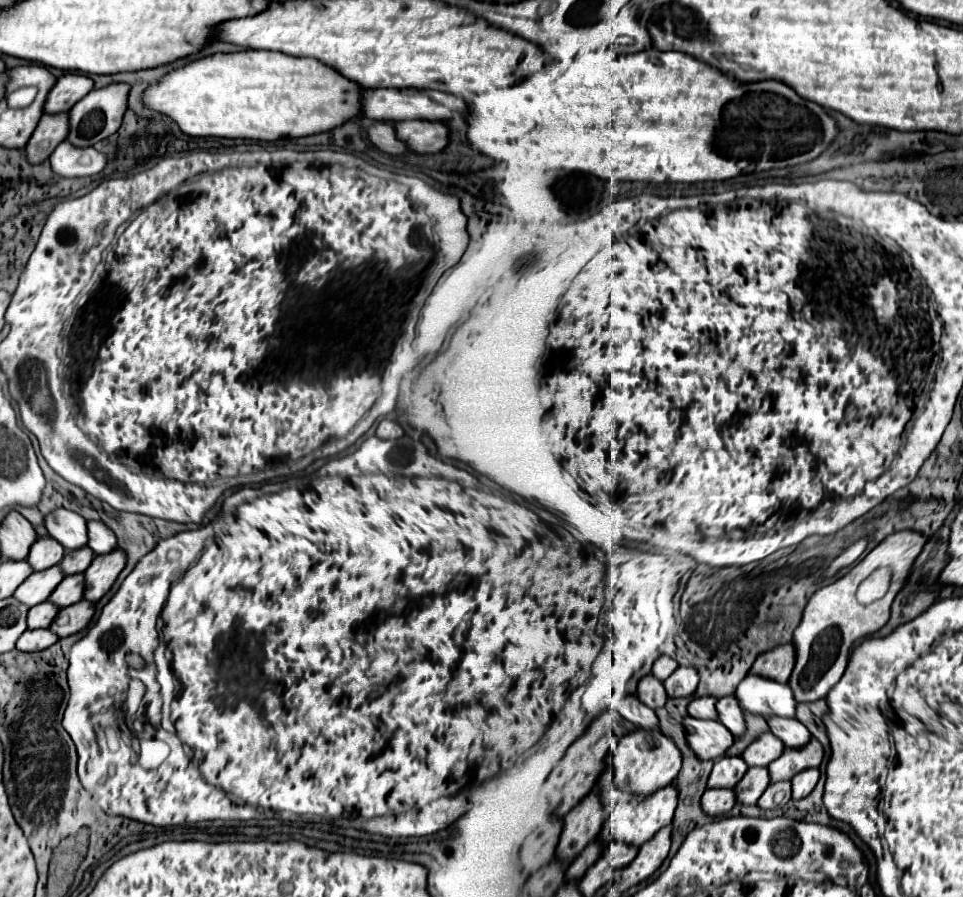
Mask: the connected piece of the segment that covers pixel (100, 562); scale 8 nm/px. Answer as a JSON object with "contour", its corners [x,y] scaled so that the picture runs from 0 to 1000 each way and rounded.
{"contour":[[[117,612],[113,619],[103,619],[94,625],[88,641],[88,661],[86,668],[101,672],[119,650],[121,641],[130,632],[130,616],[126,612]]]}

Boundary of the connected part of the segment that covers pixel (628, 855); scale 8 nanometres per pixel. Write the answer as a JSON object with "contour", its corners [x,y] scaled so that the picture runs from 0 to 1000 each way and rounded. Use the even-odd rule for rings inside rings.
{"contour":[[[634,940],[626,955],[622,960],[628,960],[630,967],[637,967],[637,969],[643,969],[643,967],[649,967],[657,960],[657,955],[661,953],[661,946],[657,942],[647,942],[647,940]]]}

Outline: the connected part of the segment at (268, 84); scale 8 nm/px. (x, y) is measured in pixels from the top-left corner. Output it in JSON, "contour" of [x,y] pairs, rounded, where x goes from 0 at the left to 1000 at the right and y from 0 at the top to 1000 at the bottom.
{"contour":[[[248,57],[221,59],[171,81],[163,93],[157,93],[148,101],[148,117],[173,128],[198,153],[286,157],[292,153],[317,153],[352,142],[360,133],[373,128],[373,104],[375,99],[369,93],[350,84],[344,75],[329,70],[329,66],[304,66],[302,61],[283,57]]]}

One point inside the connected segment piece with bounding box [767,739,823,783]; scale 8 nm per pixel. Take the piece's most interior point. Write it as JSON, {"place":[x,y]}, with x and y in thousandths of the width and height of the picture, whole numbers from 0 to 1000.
{"place":[823,848]}

